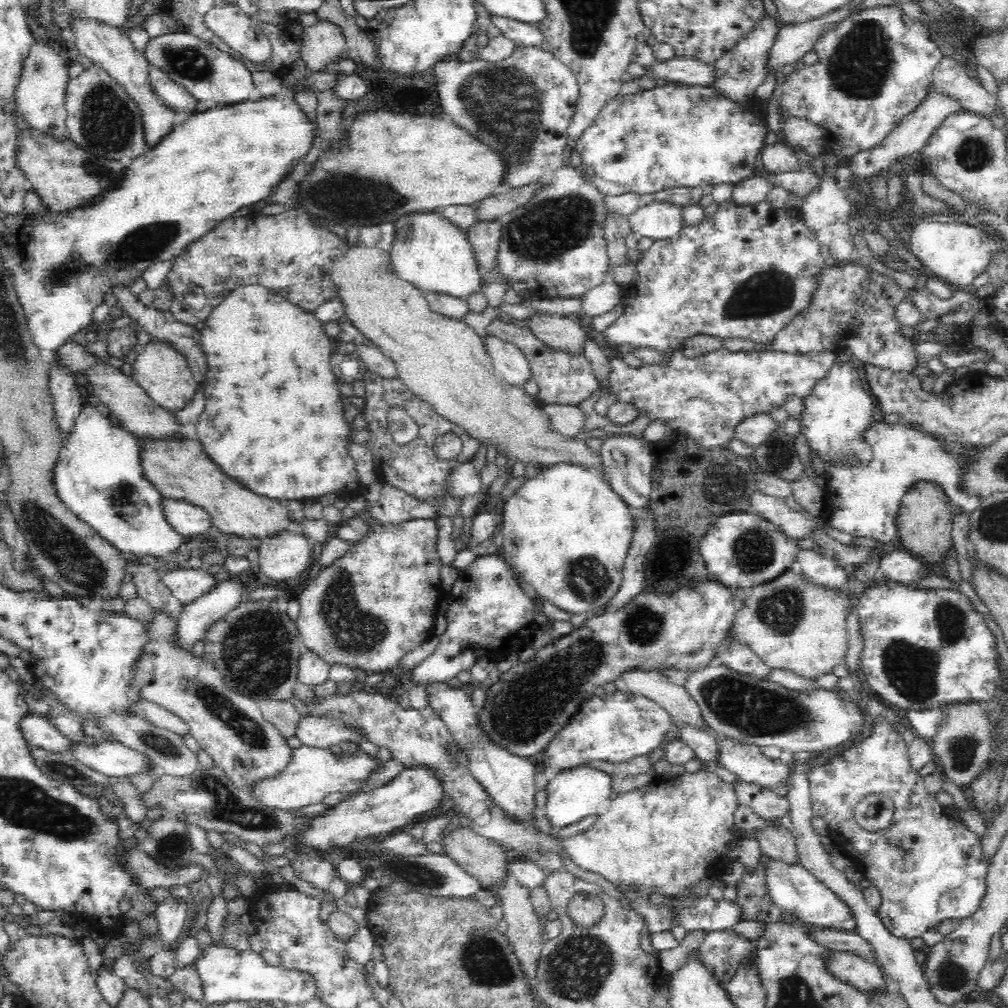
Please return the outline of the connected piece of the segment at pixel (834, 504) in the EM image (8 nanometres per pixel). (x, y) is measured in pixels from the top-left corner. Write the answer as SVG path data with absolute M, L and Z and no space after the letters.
M873 420L866 439L872 445L873 460L868 466L838 466L830 475L825 489L826 513L824 521L830 528L847 532L858 538L874 538L880 542L890 542L895 537L895 518L900 510L902 498L914 486L922 482L940 489L951 504L960 506L965 512L972 513L982 504L980 491L970 490L966 476L975 454L957 454L936 440L902 424L886 425Z

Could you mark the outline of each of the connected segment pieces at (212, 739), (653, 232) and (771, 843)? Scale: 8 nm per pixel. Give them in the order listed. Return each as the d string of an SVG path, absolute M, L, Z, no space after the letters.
M157 614L151 624L146 624L151 642L138 668L138 682L144 688L144 700L162 704L184 718L200 750L209 756L208 760L231 782L231 786L240 791L254 793L261 782L276 780L284 774L292 760L294 749L288 744L286 736L273 723L263 718L256 701L230 691L214 667L192 654L184 655L174 647L175 626L176 620L169 620Z
M650 202L629 218L634 233L652 240L672 238L683 228L683 207L674 202Z
M772 828L756 838L759 841L761 852L764 852L776 861L782 861L788 866L800 865L800 853L795 838L786 828Z

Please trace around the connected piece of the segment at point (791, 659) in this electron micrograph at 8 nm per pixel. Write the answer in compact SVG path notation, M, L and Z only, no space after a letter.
M786 570L780 578L762 586L756 586L747 598L744 608L738 609L734 625L729 633L734 633L760 656L768 667L790 670L804 681L815 681L819 676L831 674L834 667L844 665L850 647L849 631L846 628L846 611L853 601L839 598L838 592L820 590L803 581L802 572L792 574Z

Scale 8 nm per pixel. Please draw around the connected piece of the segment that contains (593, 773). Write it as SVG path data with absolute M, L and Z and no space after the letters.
M589 765L557 773L550 781L545 789L548 796L545 817L555 829L578 822L592 814L600 815L612 799L614 788L612 776Z

